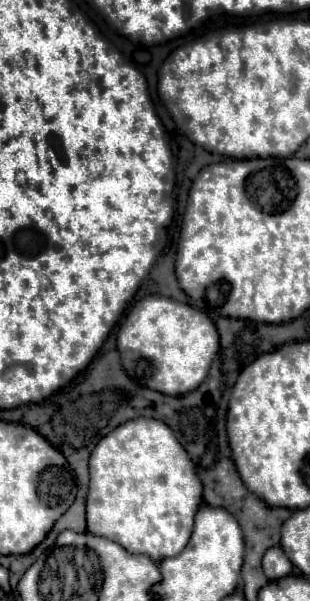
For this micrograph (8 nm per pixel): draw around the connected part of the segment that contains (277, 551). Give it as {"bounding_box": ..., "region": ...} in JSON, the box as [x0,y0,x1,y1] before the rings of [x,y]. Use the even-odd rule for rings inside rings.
{"bounding_box":[262,546,292,580],"region":[[[272,546],[266,550],[264,560],[262,560],[262,568],[268,580],[278,580],[282,576],[292,574],[292,562],[284,556],[280,546]]]}

